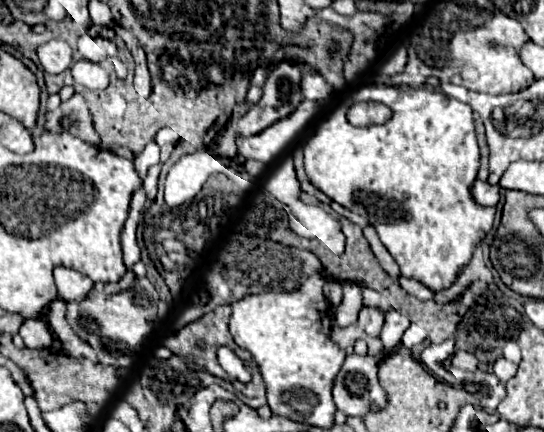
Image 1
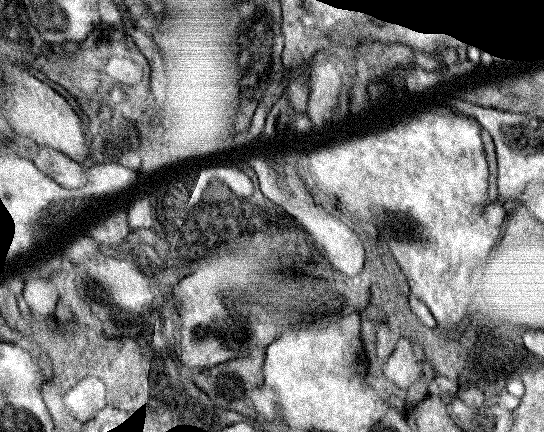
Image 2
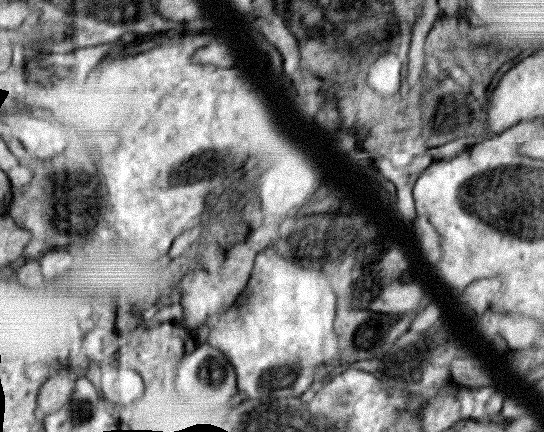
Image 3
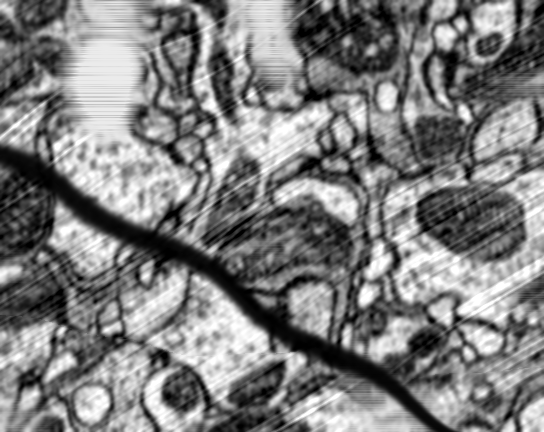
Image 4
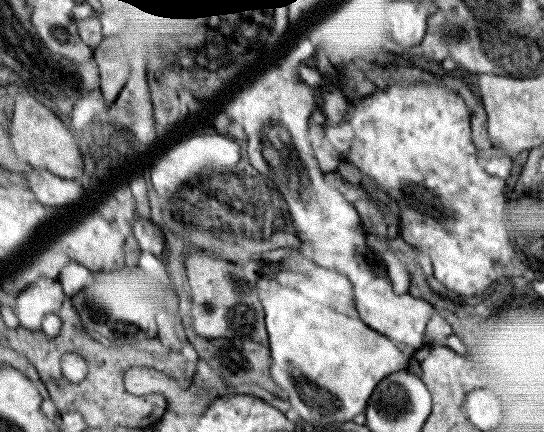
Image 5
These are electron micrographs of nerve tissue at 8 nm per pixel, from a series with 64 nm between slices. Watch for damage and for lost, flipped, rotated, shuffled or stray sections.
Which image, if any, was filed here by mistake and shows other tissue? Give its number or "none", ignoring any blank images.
none

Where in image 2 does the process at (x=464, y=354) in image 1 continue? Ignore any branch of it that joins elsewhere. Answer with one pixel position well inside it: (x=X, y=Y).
(x=474, y=397)

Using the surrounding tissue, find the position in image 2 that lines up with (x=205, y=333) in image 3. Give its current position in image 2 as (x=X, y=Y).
(x=397, y=404)

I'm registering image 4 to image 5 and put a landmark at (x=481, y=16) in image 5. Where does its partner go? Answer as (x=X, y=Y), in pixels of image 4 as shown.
(x=28, y=34)

